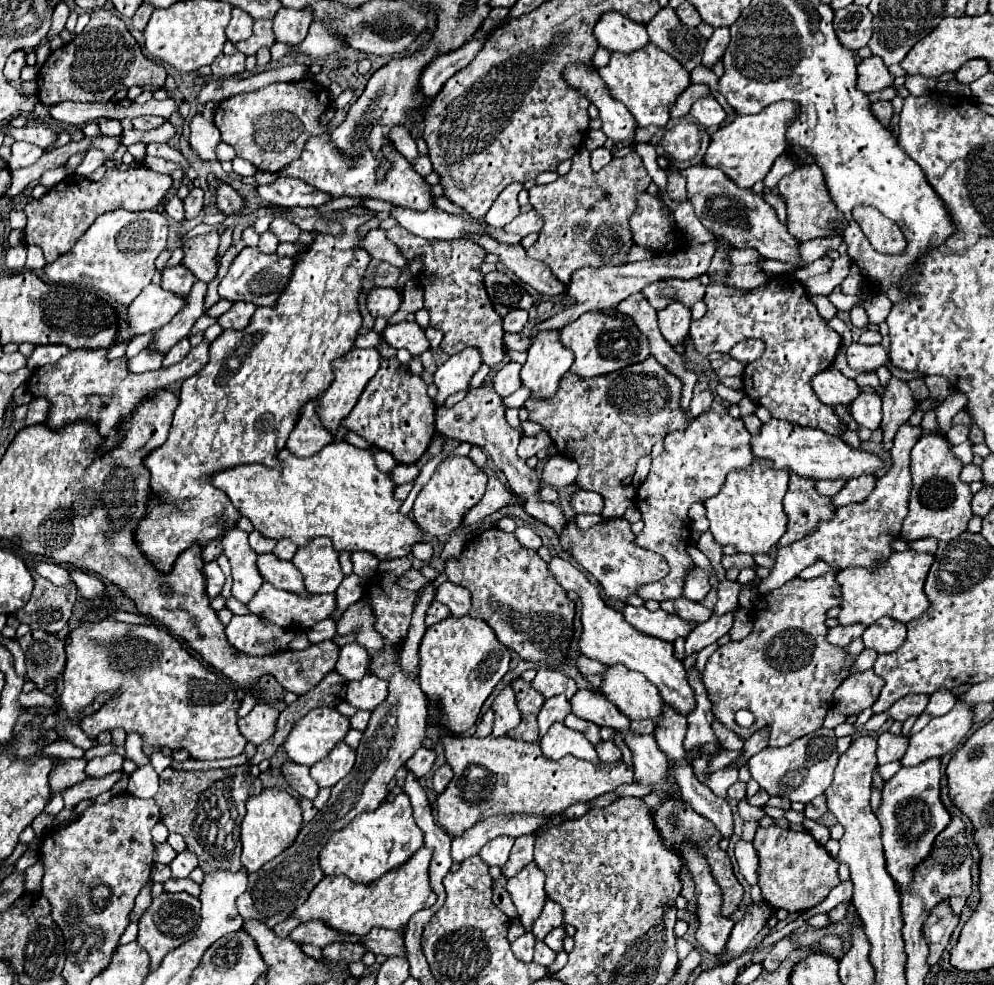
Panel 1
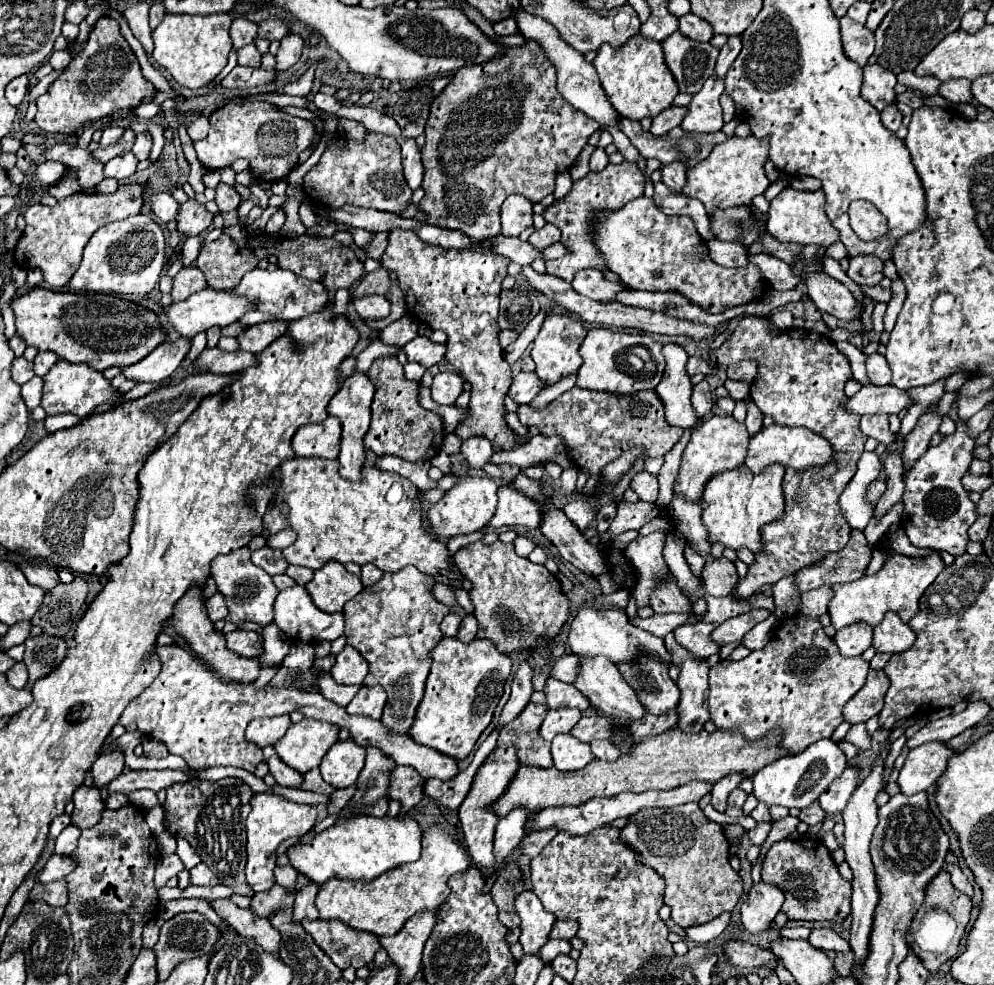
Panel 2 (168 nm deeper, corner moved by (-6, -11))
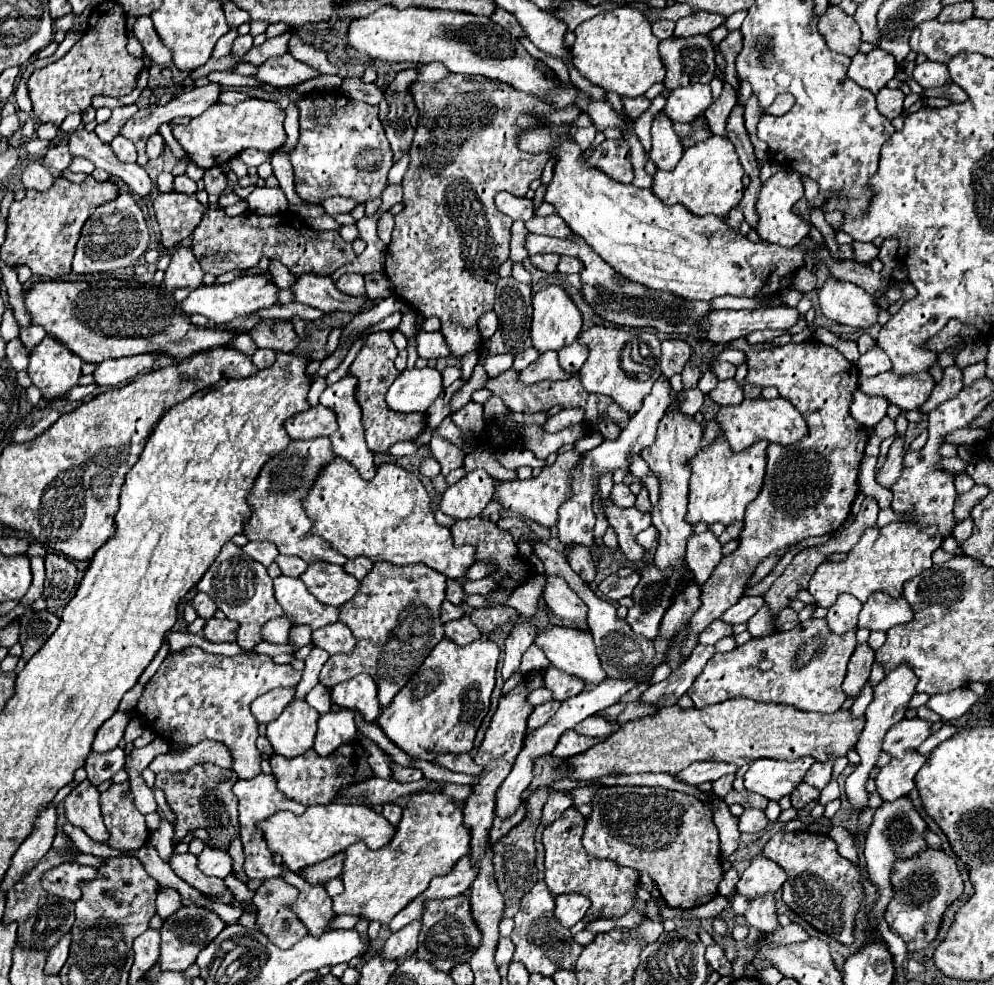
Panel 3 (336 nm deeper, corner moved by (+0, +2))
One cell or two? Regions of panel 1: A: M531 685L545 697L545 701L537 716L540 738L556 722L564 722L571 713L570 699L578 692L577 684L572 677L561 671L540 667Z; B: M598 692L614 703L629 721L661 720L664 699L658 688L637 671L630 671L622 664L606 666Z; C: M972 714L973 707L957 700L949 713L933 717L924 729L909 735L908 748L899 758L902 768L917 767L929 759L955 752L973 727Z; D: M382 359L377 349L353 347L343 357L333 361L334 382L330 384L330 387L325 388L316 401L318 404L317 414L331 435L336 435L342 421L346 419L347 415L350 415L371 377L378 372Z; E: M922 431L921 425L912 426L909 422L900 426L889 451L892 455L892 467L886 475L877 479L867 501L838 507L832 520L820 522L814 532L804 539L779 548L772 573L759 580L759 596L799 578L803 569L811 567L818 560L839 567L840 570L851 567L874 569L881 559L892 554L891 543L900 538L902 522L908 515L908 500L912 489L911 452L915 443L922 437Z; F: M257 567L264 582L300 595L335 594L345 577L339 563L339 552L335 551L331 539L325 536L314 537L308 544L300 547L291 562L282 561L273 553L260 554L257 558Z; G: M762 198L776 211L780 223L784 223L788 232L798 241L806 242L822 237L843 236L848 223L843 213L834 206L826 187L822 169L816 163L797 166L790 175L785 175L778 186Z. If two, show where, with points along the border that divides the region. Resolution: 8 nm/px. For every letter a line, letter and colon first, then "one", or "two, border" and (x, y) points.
A: two, border (545, 699), (562, 693), (569, 700)
B: one
C: one
D: one
E: one
F: two, border (291, 561), (301, 574), (307, 593)
G: two, border (773, 191), (783, 200), (785, 205), (785, 224)

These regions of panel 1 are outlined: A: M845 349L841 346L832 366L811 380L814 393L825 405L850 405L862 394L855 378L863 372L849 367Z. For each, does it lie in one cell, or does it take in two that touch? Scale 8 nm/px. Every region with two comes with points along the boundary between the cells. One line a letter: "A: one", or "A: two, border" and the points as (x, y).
A: two, border (832, 366), (843, 374), (854, 380)

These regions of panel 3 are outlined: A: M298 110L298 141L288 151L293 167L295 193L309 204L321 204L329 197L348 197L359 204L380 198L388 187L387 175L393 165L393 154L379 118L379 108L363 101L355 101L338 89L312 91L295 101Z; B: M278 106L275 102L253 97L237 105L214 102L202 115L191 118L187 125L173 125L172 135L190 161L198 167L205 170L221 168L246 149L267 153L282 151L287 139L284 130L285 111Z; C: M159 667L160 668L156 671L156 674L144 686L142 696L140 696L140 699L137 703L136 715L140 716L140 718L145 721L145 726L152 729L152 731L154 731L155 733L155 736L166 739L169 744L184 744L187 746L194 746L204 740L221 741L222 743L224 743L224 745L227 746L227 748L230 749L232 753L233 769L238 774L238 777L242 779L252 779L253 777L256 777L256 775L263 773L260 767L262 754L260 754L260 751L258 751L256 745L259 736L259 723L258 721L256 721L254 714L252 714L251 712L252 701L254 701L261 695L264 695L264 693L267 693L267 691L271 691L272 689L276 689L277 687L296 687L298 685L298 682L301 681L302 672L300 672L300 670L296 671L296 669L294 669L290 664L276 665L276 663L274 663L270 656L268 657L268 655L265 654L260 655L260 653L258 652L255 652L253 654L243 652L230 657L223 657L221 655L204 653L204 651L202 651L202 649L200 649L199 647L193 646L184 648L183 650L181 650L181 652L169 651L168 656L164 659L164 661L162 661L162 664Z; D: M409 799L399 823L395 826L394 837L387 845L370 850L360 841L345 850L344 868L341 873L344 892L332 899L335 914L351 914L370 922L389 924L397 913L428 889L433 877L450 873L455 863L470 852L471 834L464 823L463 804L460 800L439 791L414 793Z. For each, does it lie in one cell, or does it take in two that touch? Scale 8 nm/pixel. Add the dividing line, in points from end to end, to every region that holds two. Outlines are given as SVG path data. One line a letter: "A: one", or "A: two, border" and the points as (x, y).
A: one
B: one
C: one
D: one

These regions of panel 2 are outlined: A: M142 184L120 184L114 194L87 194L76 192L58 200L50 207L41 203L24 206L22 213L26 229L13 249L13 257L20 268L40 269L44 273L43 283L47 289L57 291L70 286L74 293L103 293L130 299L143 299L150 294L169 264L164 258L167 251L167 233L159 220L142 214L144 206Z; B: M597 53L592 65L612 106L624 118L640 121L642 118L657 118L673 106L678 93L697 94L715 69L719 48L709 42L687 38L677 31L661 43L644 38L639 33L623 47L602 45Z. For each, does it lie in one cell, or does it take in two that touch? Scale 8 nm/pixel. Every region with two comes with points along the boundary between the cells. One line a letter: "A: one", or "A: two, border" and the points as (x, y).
A: two, border (140, 213), (102, 225), (83, 247), (79, 265), (67, 284)
B: two, border (661, 43), (664, 61), (673, 75), (680, 92)

